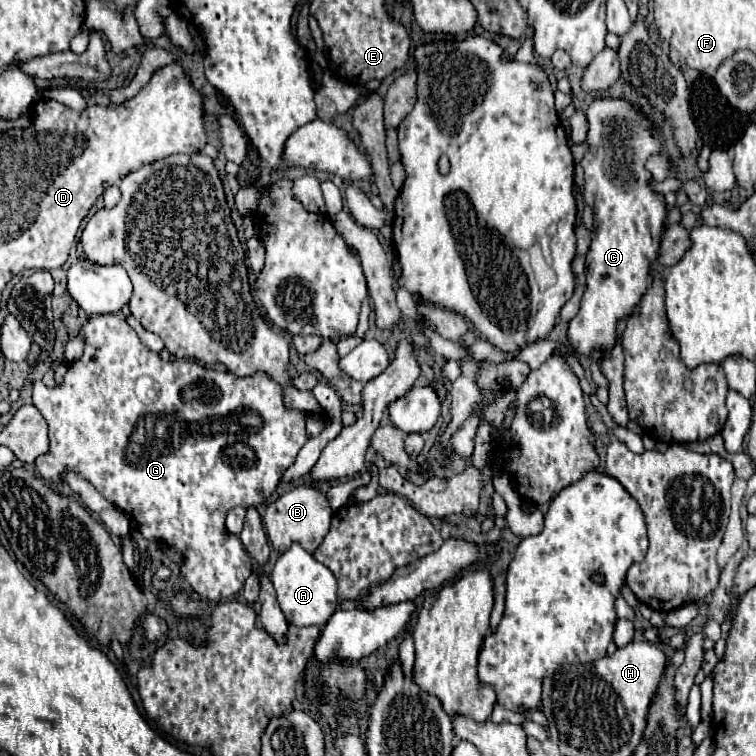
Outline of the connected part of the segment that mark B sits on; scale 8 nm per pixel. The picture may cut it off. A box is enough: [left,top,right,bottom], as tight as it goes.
[263,485,333,553]

